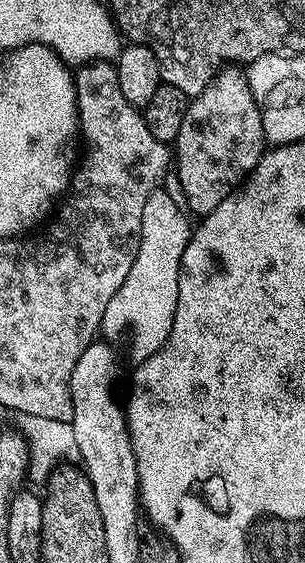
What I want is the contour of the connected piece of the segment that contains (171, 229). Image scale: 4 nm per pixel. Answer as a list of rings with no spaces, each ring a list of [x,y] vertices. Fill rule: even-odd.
[[[162,191],[151,193],[149,199],[145,199],[145,211],[141,211],[141,235],[133,267],[129,267],[129,275],[125,275],[125,281],[121,287],[117,287],[113,299],[109,299],[109,307],[105,307],[102,336],[108,342],[115,343],[127,329],[127,345],[131,348],[132,362],[135,363],[144,361],[161,349],[173,327],[177,311],[179,264],[187,240],[193,232],[192,222],[187,222],[188,214],[176,201]]]

